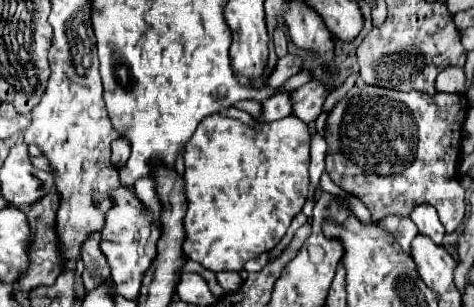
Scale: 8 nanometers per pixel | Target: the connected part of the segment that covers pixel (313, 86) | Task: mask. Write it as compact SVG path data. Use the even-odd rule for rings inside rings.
M312 80L304 86L300 86L298 90L294 90L292 98L294 98L294 114L302 120L302 122L312 122L322 114L322 106L324 100L328 96L328 86L320 80Z

